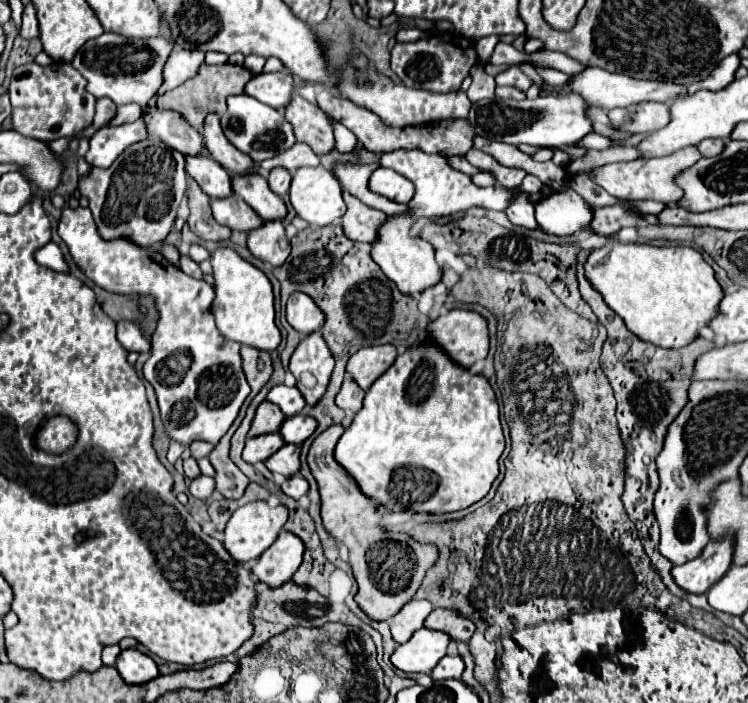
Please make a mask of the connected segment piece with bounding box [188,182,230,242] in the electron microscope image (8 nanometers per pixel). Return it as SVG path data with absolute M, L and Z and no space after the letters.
M190 182L190 216L188 216L188 226L190 230L200 238L200 240L228 240L230 230L226 226L220 226L212 218L212 210L208 210L210 198L196 186L196 182Z

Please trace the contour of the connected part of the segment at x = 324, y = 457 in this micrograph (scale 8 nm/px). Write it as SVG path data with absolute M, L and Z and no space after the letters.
M336 424L328 426L322 434L318 434L308 452L308 466L320 488L322 522L326 530L348 548L348 560L358 582L358 592L354 600L370 620L382 622L392 618L406 602L412 600L428 566L436 562L438 550L436 546L424 546L412 540L382 540L384 530L378 526L380 514L376 512L376 506L372 504L372 500L364 498L360 490L356 490L356 484L348 478L348 474L344 474L344 470L340 470L340 464L336 464L332 458L332 450L342 432L344 428Z

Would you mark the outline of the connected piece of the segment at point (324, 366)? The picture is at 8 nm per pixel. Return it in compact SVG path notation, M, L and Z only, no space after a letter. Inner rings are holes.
M320 332L308 334L306 338L300 340L298 348L294 350L294 354L290 358L290 372L296 376L298 388L300 388L308 406L314 406L318 402L318 398L326 392L332 368L334 368L334 358L332 358L330 348L324 342ZM302 372L312 372L316 376L316 386L314 388L306 388L300 382Z

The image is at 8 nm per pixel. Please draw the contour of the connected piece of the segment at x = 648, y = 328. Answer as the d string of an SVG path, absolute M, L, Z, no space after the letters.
M612 242L590 252L586 264L586 278L596 292L602 294L604 302L624 320L630 332L640 340L652 342L662 348L680 348L692 342L702 326L706 326L714 316L720 300L720 284L714 278L714 270L698 250L691 247L657 247L650 244L620 244Z

